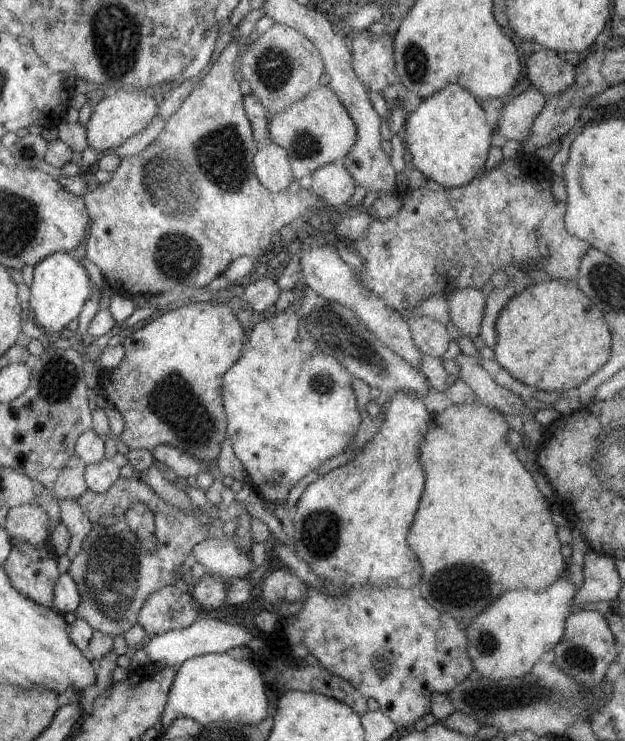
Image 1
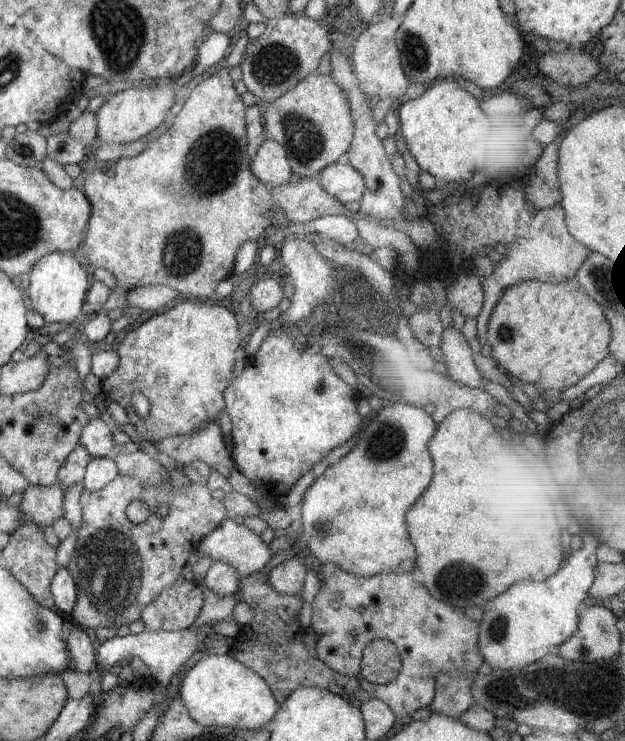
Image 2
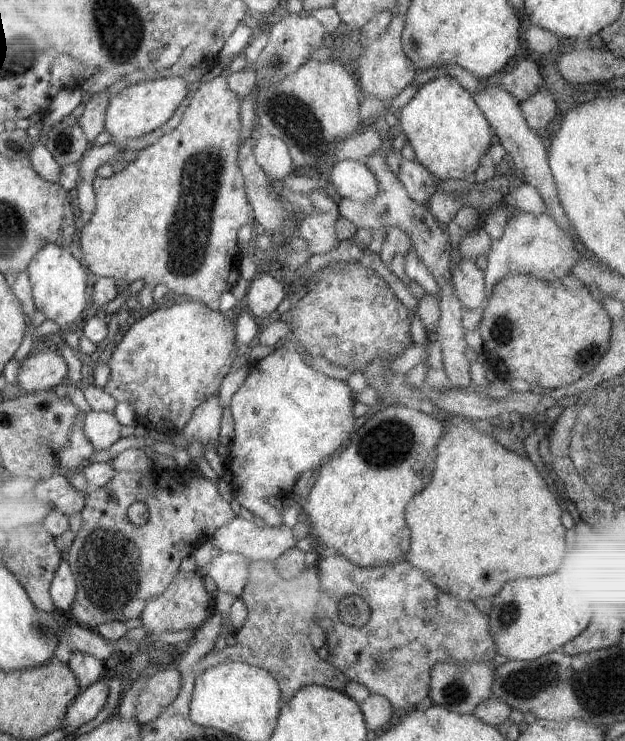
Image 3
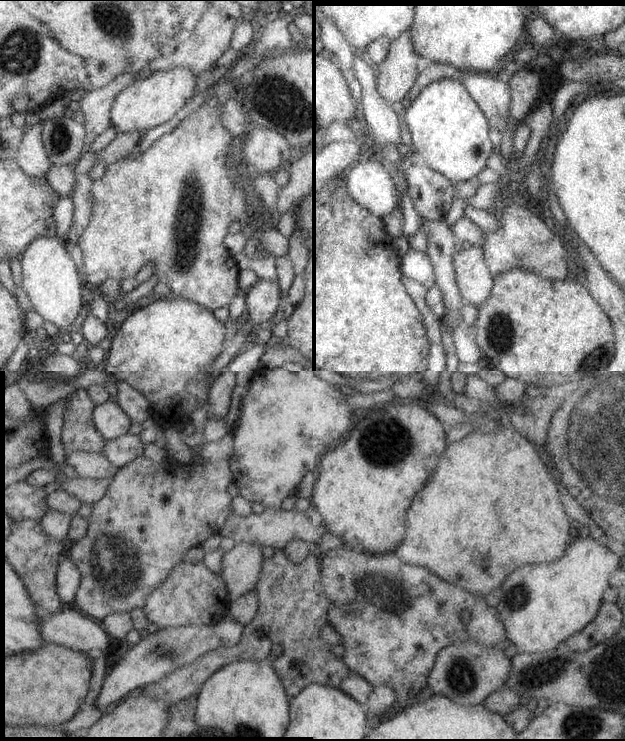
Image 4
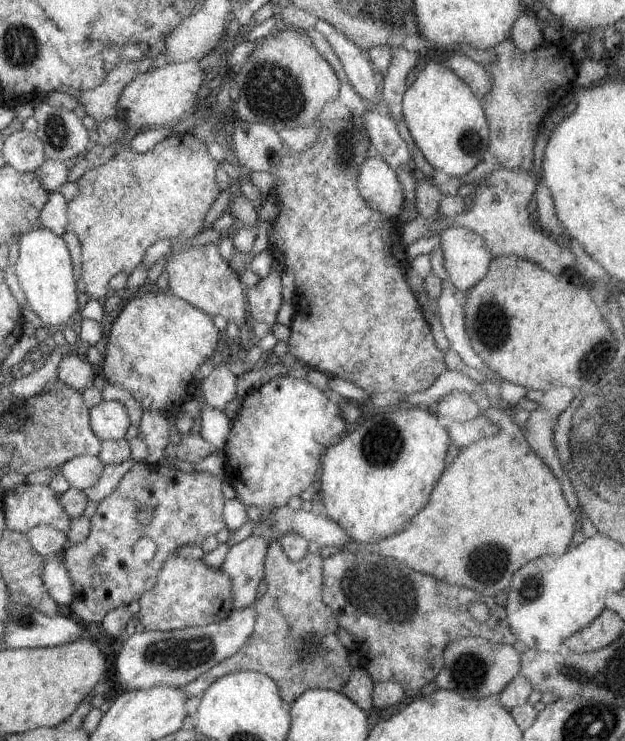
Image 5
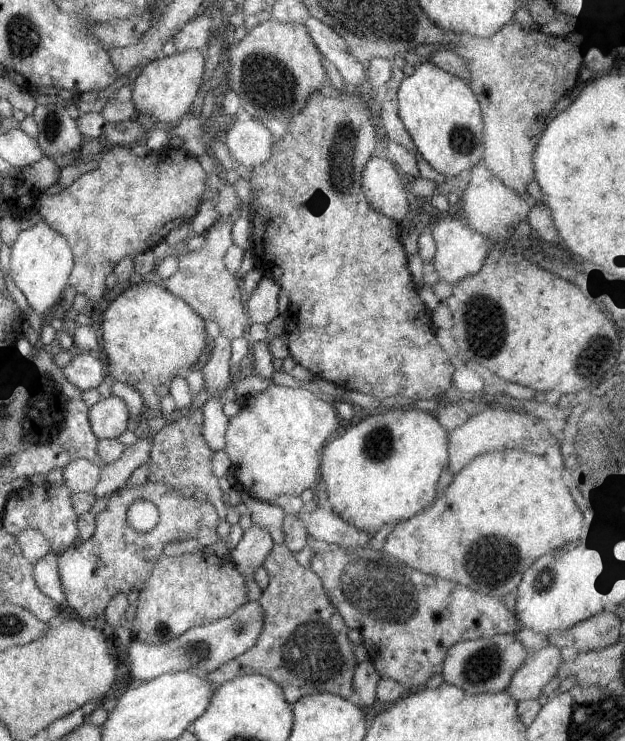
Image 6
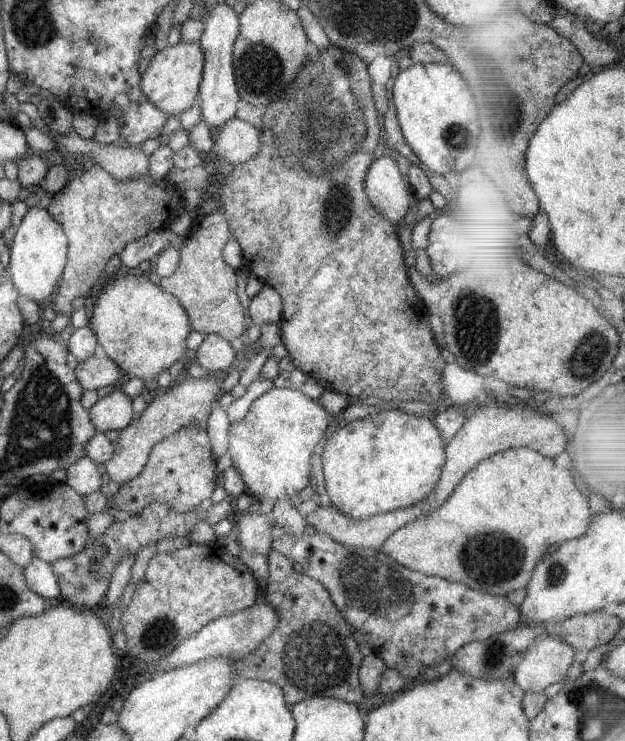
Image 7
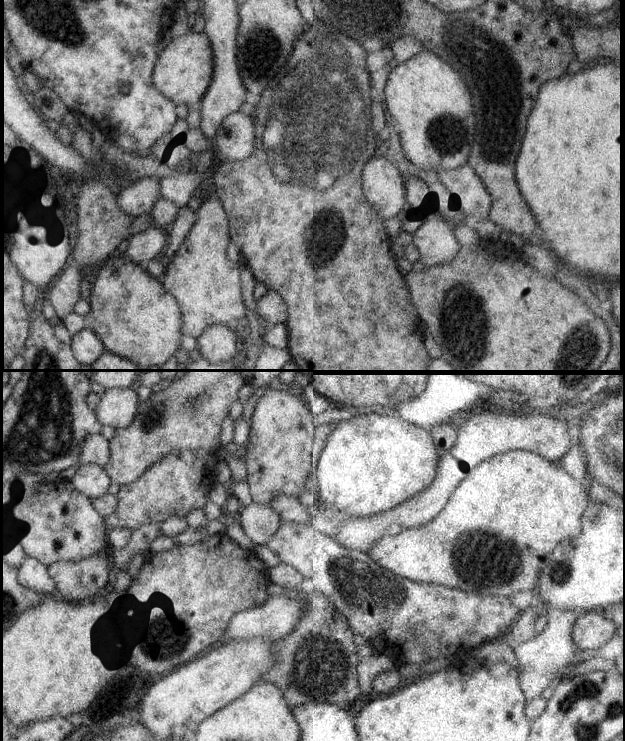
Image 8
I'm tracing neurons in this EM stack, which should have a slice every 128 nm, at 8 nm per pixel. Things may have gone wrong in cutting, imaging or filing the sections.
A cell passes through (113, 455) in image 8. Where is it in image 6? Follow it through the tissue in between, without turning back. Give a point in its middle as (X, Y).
(113, 477)

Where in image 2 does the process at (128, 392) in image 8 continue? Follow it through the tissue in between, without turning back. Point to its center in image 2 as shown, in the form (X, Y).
(97, 436)

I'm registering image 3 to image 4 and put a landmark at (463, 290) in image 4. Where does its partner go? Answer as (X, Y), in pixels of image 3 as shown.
(460, 285)

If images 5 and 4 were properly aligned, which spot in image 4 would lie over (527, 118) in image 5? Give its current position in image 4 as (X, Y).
(530, 123)

